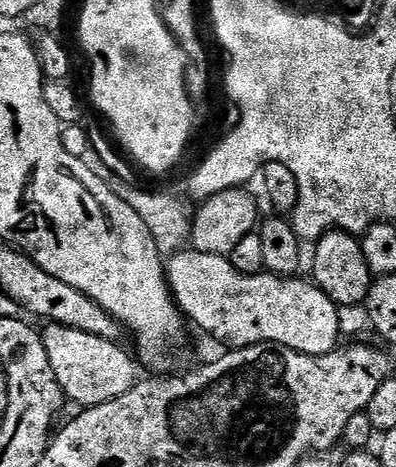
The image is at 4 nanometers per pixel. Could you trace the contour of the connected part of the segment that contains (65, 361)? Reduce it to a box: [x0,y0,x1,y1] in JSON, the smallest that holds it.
[42,322,139,408]

